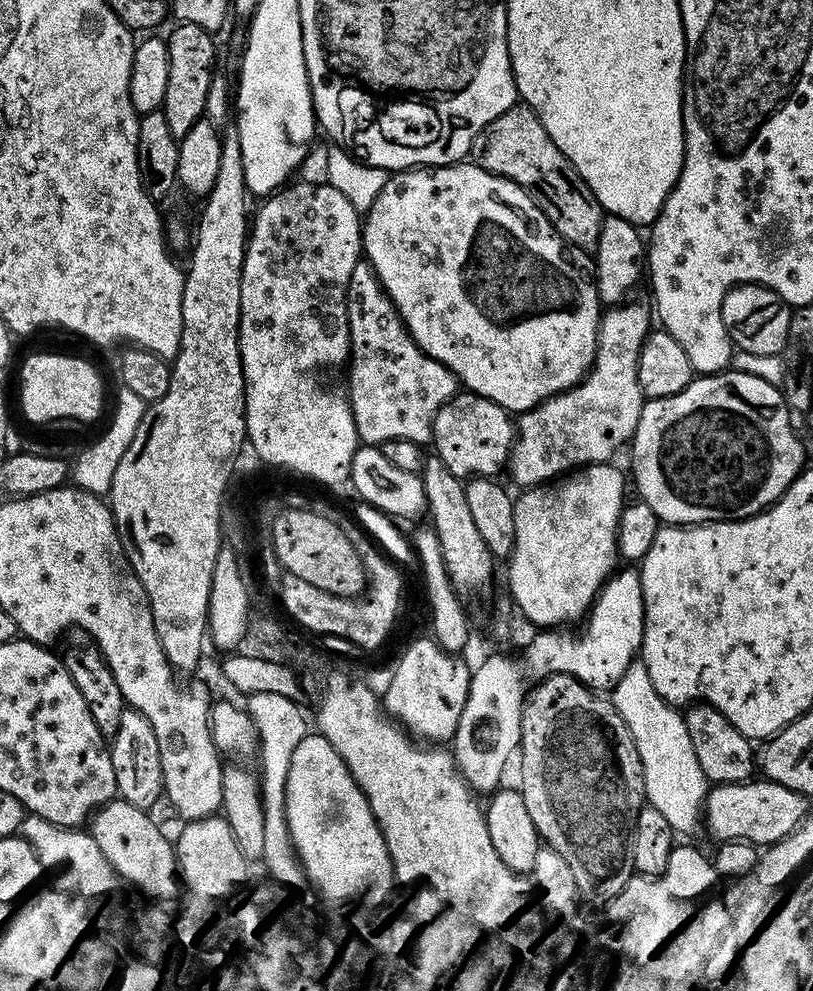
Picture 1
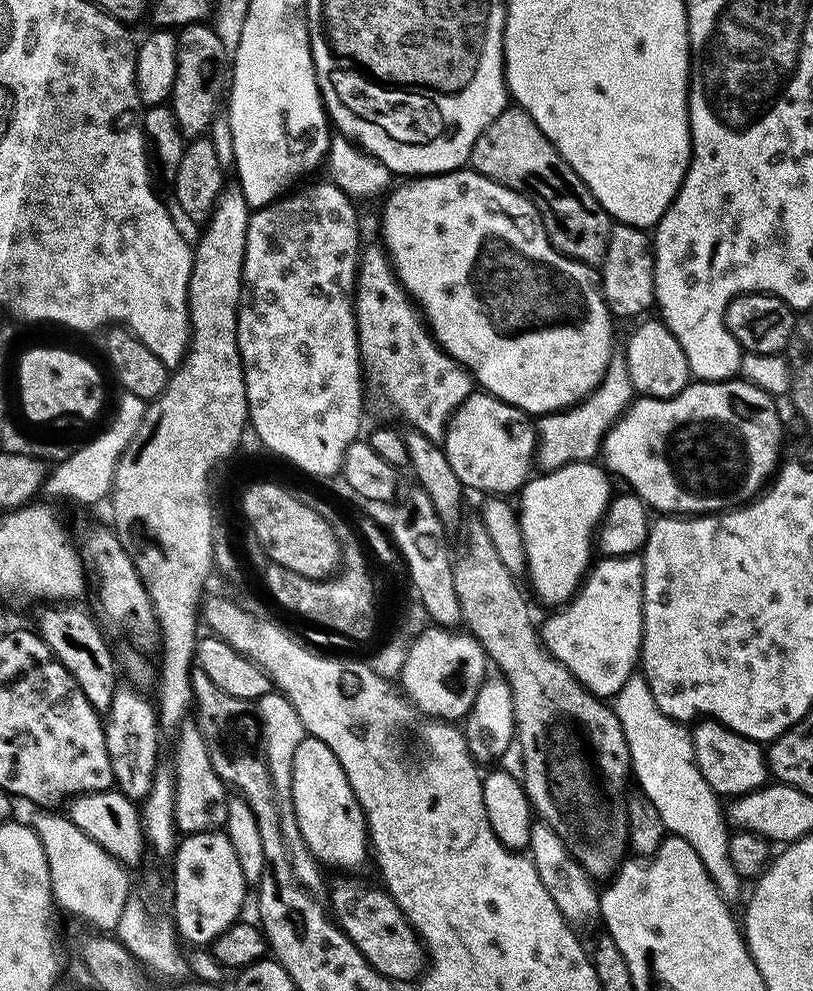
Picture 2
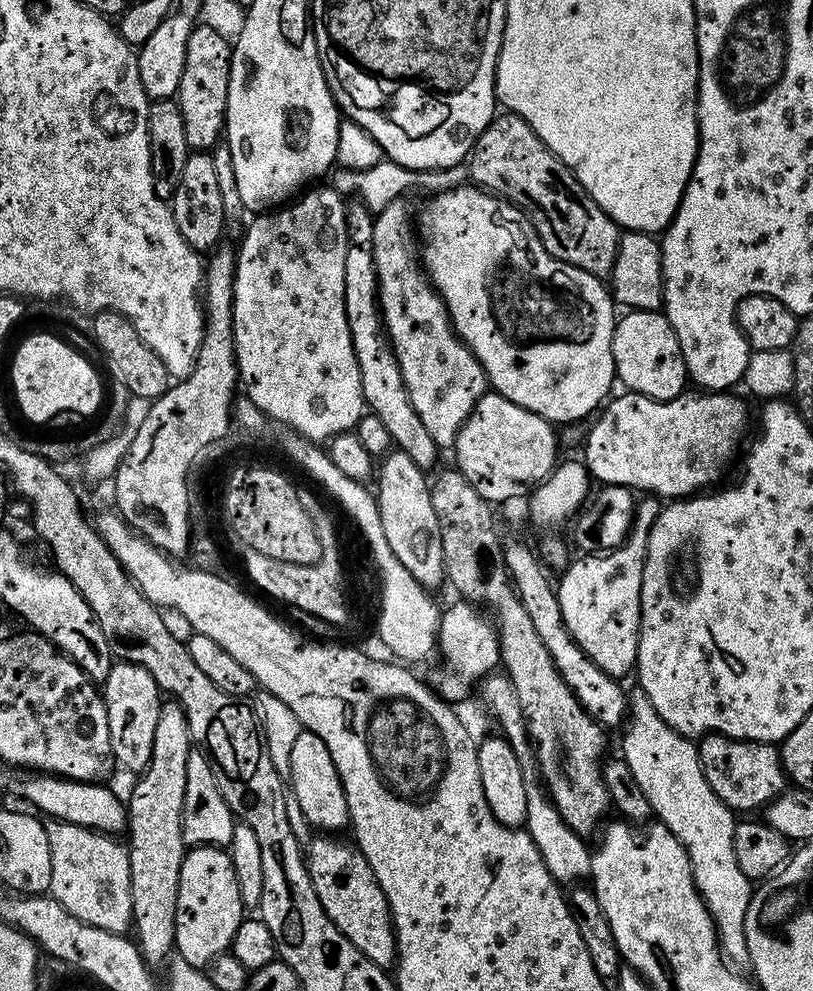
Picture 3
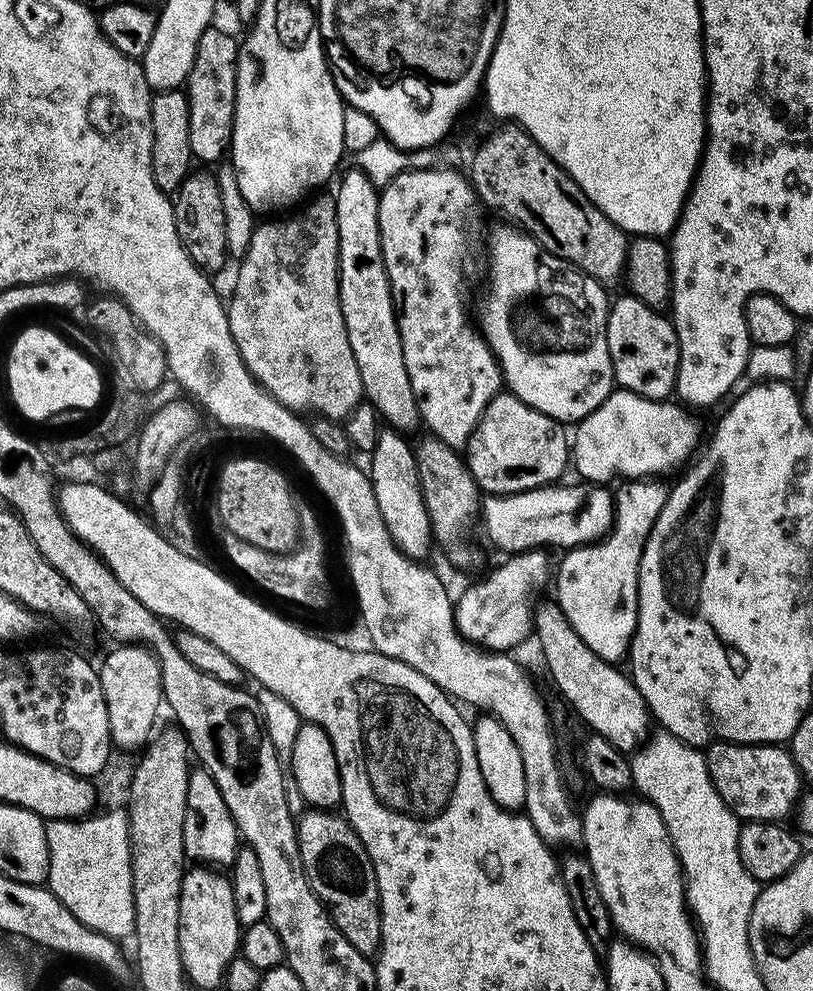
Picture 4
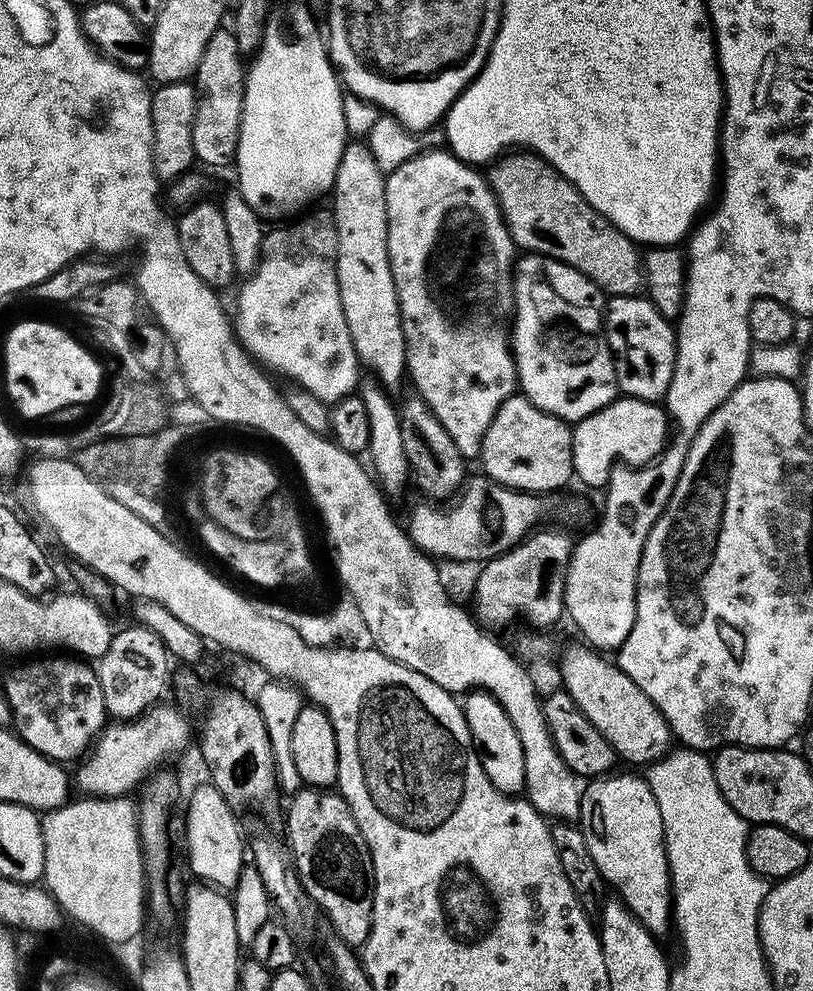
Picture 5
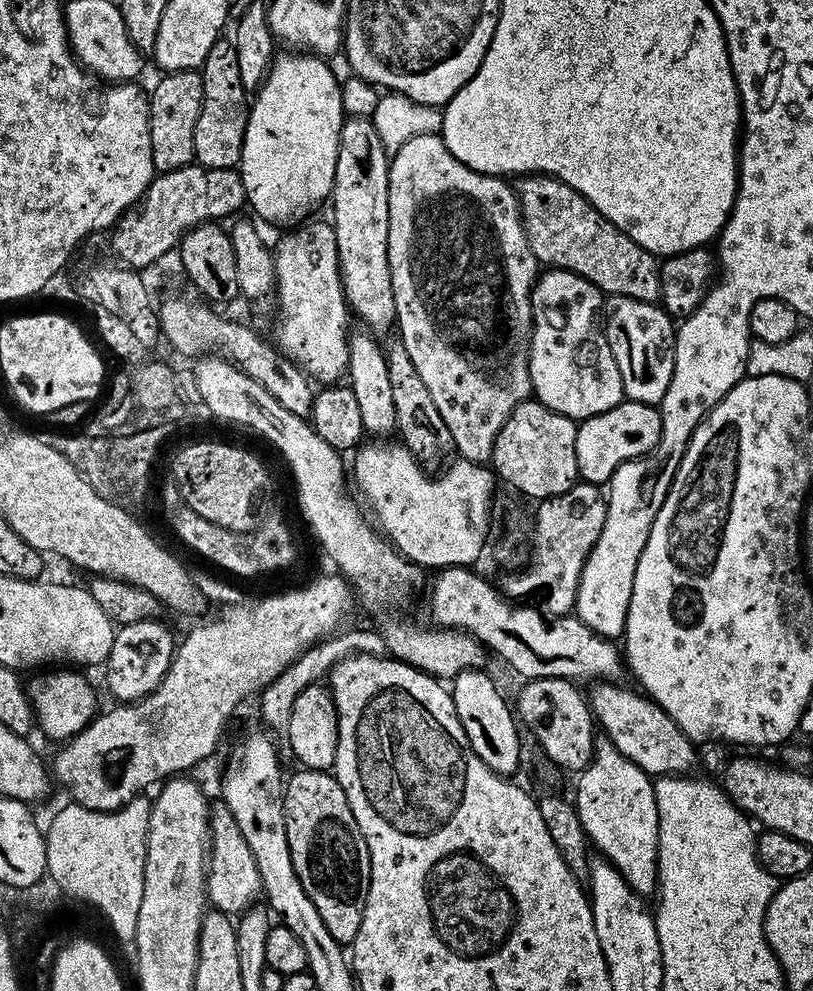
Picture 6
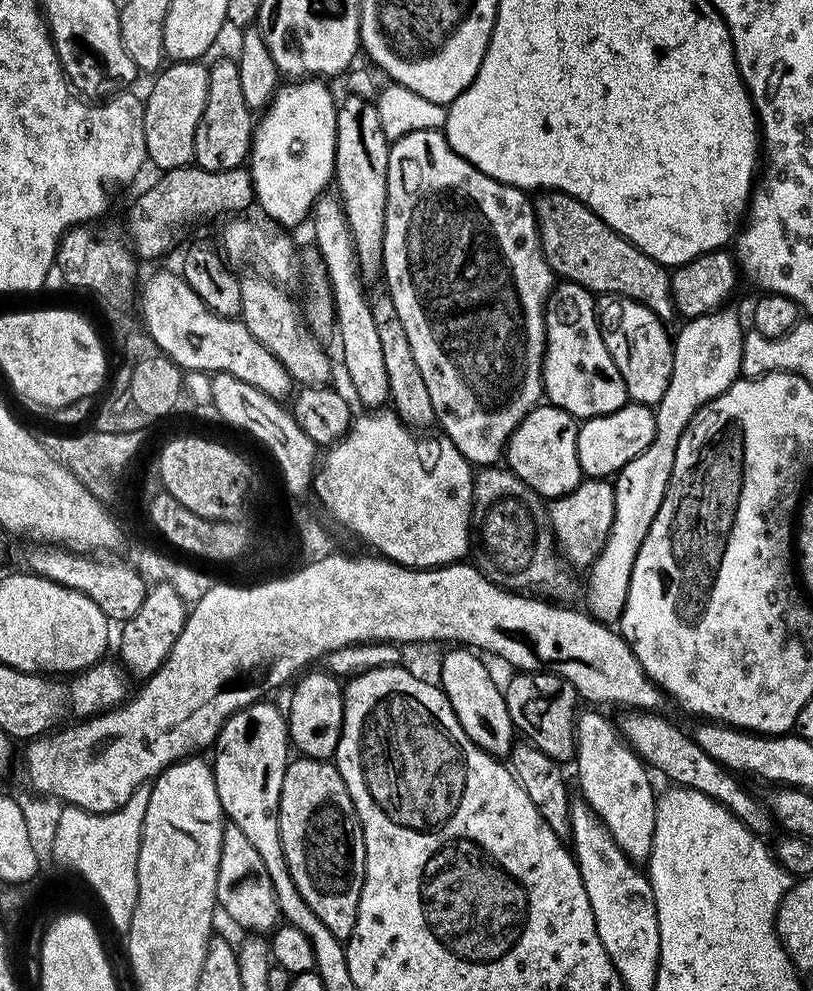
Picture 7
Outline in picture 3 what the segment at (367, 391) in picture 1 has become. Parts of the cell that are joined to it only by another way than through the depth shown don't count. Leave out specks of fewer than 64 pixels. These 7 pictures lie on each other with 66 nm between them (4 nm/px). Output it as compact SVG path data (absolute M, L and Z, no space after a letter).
M400 198L394 200L374 216L372 253L376 271L376 300L380 304L380 318L384 322L388 343L392 345L392 353L396 355L396 361L402 370L410 402L414 402L414 410L418 410L418 418L422 418L422 426L426 426L430 438L434 438L441 450L452 450L456 446L458 430L466 422L470 410L474 410L478 398L489 391L490 385L478 358L452 329L452 320L448 316L444 300L432 287L418 259L418 244L417 241L416 244L412 241L414 224L413 221L412 224L408 221L408 208L403 202Z

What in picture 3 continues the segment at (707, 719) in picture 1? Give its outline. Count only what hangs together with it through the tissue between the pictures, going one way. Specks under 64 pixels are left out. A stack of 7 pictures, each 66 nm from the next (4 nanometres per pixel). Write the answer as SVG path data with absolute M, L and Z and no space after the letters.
M710 732L706 736L699 737L698 740L698 758L700 759L700 765L702 766L702 774L706 774L706 782L710 782L710 790L714 790L714 794L718 794L718 798L726 807L731 808L733 813L736 814L752 814L757 810L763 809L767 804L772 801L775 796L780 795L786 788L786 777L784 774L784 767L780 761L780 749L776 744L764 744L761 740L735 740L729 736L723 736L720 732Z

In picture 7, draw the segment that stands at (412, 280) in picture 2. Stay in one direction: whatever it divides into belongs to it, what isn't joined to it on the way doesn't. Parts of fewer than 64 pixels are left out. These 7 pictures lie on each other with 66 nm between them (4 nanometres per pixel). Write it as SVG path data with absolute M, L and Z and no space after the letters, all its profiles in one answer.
M557 283L544 305L544 396L547 403L577 418L605 416L629 403L626 382L622 382L622 374L618 374L618 366L602 342L597 297L580 284Z

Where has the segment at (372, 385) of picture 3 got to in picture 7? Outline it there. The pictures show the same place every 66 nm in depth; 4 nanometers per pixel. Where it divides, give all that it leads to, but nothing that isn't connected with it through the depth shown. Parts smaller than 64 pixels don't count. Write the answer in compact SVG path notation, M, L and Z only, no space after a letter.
M345 95L345 100L339 101L336 110L336 174L334 177L334 188L338 193L338 199L340 205L344 207L344 213L346 214L346 222L350 226L350 234L352 235L352 241L354 242L354 250L356 251L356 261L360 267L360 275L364 278L368 276L379 277L384 271L384 211L386 210L386 170L388 169L388 149L390 147L390 141L386 138L386 133L382 130L381 119L378 116L378 110L375 103L371 99L364 99L356 95Z

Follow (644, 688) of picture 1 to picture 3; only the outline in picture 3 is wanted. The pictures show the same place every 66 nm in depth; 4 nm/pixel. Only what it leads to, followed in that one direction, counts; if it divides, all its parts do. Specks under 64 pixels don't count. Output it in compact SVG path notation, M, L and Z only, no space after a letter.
M633 692L623 729L622 758L630 766L630 774L634 774L638 786L642 786L655 819L666 825L678 842L682 842L690 858L696 891L704 899L708 913L716 924L718 944L723 955L729 961L747 961L744 923L754 884L746 878L746 874L742 874L738 862L734 862L734 826L737 817L731 808L721 802L718 794L710 790L710 782L706 782L706 774L702 774L697 745L662 722L658 710L650 706L650 698L646 698L644 692Z

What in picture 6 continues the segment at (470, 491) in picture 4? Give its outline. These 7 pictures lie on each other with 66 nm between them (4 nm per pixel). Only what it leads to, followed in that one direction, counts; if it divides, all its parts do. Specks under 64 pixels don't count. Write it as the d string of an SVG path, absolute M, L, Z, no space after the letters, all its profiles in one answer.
M393 342L392 345L387 345L384 356L386 370L390 373L390 386L394 386L395 431L400 432L399 443L410 450L410 454L425 472L439 473L454 456L450 430L446 430L446 422L442 422L442 414L438 414L438 406L434 406L430 389L422 383L410 354L406 354L406 346Z

